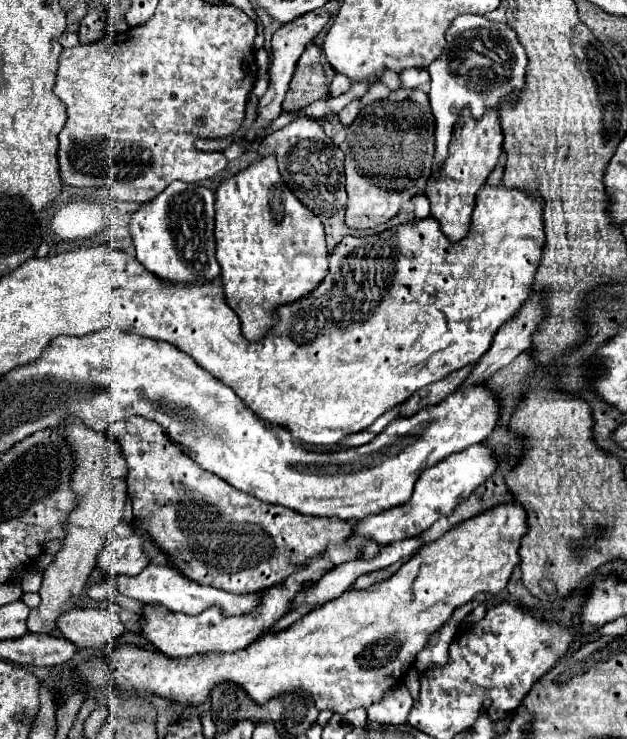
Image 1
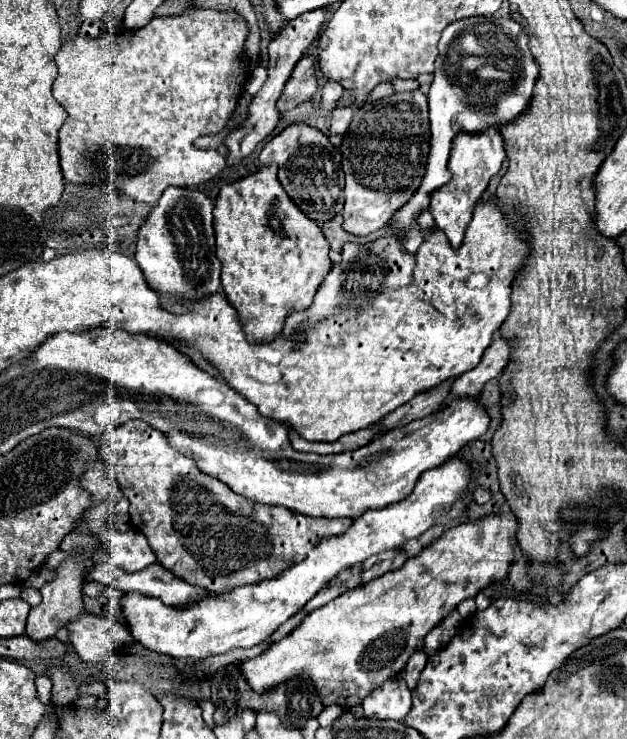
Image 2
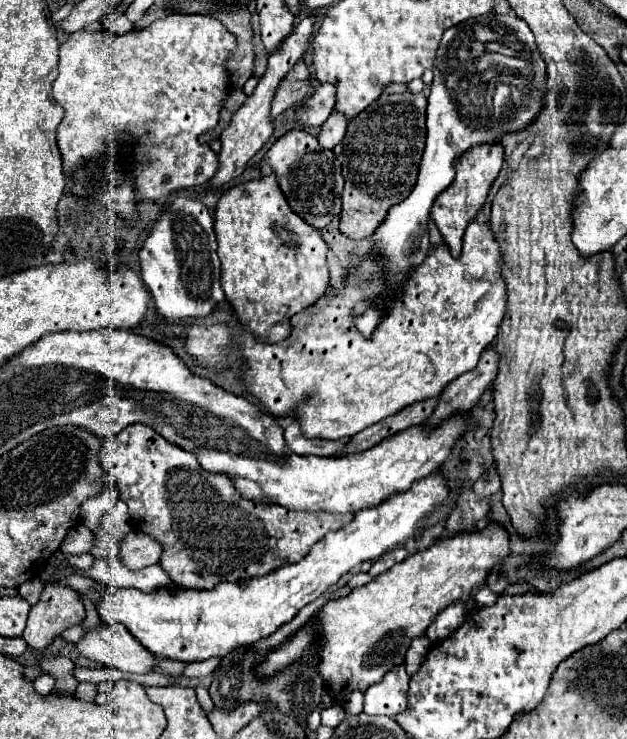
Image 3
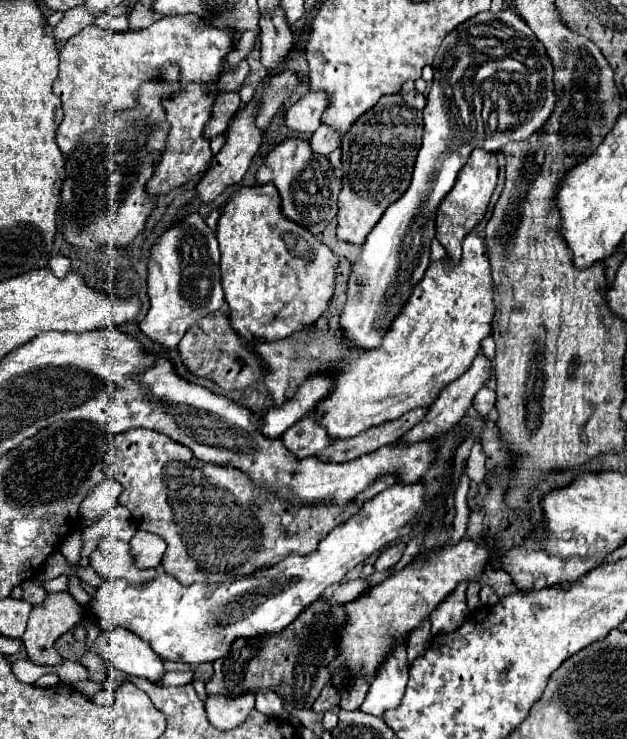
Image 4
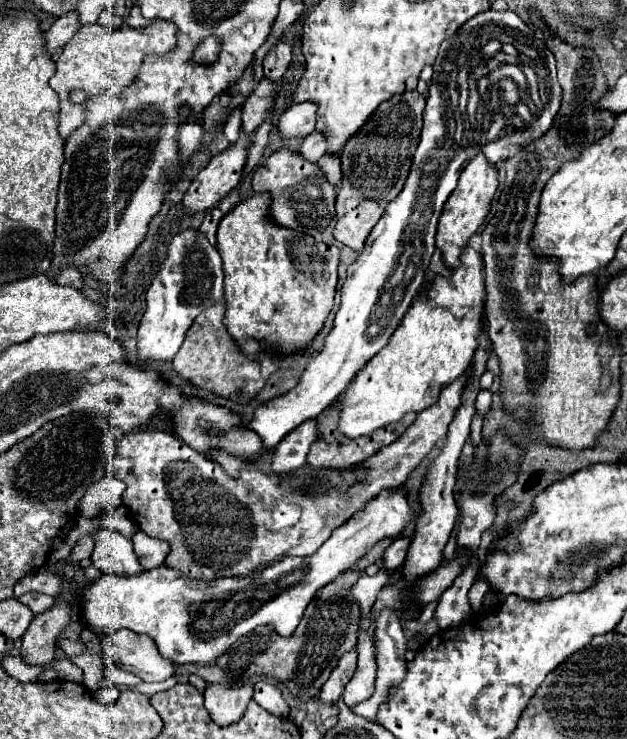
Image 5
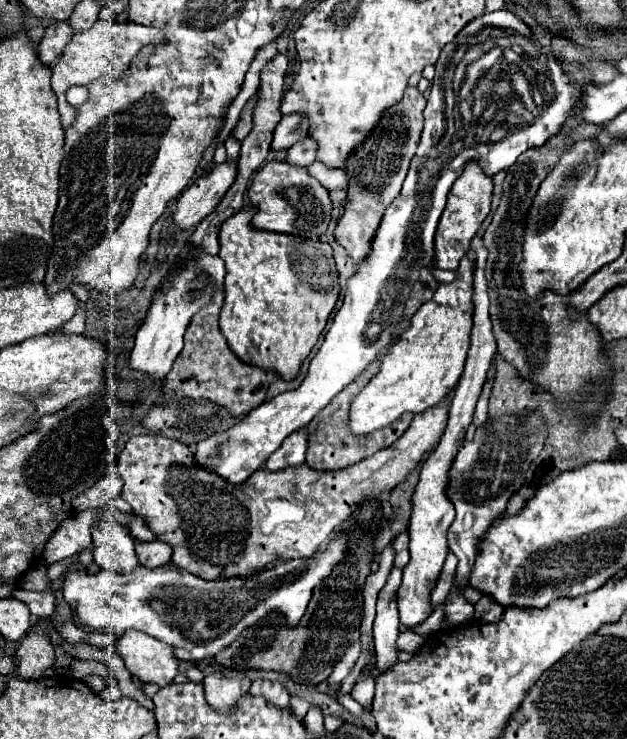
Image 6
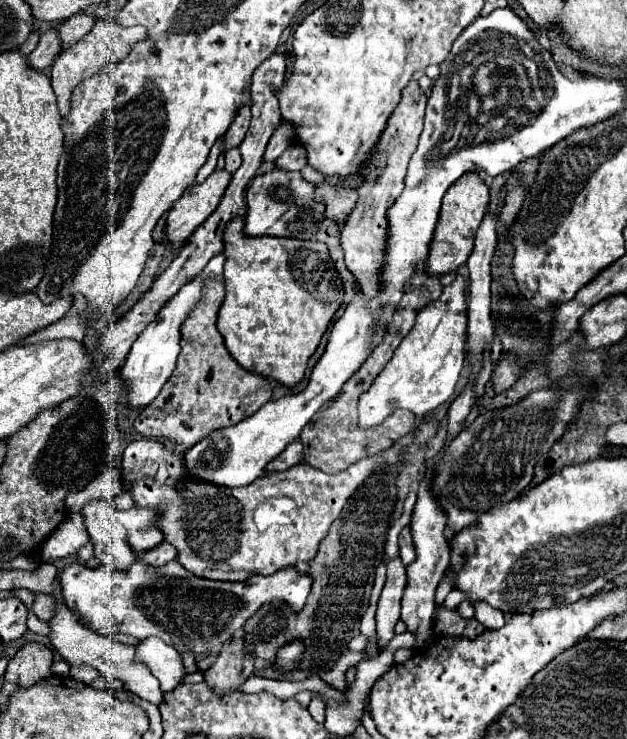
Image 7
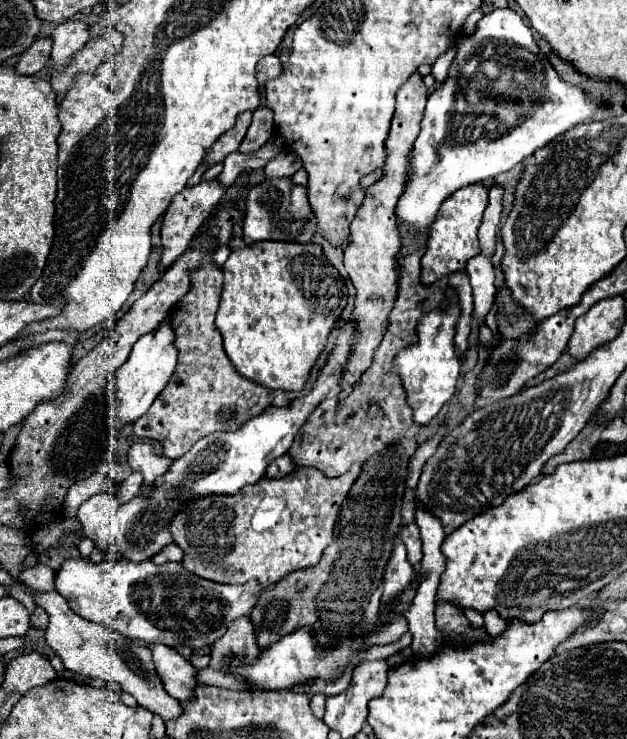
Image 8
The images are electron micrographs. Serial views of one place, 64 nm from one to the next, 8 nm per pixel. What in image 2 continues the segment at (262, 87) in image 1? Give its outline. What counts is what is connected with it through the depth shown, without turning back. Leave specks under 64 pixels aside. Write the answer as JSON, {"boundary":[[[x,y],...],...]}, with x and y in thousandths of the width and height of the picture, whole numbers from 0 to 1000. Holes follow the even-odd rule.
{"boundary":[[[408,88],[391,114],[391,123],[405,130],[418,119],[424,106],[426,95],[415,88]]]}

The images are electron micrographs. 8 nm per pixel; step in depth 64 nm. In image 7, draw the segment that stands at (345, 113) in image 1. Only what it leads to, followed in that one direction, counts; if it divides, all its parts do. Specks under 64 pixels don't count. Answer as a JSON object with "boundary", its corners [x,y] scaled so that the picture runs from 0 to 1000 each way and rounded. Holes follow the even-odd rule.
{"boundary":[[[469,195],[469,198],[456,200],[456,206],[447,214],[440,214],[437,222],[440,222],[440,227],[463,230],[463,233],[482,230],[485,225],[491,225],[491,219],[488,219],[488,203],[482,198]]]}

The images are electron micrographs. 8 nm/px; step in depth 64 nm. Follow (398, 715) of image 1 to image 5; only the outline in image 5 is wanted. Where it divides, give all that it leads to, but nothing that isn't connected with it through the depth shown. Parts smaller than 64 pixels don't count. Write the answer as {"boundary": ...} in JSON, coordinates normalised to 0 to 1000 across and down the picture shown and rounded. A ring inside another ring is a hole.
{"boundary":[[[612,823],[606,828],[606,836],[600,836],[600,853],[596,853],[596,863],[600,863],[600,896],[603,896],[603,909],[600,909],[600,936],[561,955],[561,963],[568,963],[568,969],[581,969],[587,974],[596,974],[600,972],[600,963],[603,963],[603,955],[609,950],[619,947],[619,931],[635,926],[644,915],[648,915],[648,893],[644,893],[644,882],[648,882],[648,861],[641,855],[641,842],[638,836],[632,834],[628,825],[622,823]]]}

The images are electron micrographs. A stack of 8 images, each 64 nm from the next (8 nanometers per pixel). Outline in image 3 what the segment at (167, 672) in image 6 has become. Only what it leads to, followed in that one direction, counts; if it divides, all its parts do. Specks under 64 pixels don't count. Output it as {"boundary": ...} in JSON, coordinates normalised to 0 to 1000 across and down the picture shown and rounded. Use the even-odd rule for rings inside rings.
{"boundary":[[[159,842],[153,853],[137,855],[124,869],[131,888],[147,896],[188,904],[195,909],[236,912],[249,904],[249,888],[236,882],[201,850],[198,844]]]}

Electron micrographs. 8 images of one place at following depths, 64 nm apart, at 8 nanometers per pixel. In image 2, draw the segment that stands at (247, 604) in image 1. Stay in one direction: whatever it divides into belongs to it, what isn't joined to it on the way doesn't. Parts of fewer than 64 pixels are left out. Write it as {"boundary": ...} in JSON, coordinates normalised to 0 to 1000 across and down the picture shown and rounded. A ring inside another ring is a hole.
{"boundary":[[[163,760],[163,763],[150,763],[150,769],[139,775],[147,785],[156,785],[175,796],[185,796],[191,801],[211,801],[211,798],[220,798],[226,801],[230,806],[242,806],[242,809],[255,809],[262,812],[262,817],[268,820],[281,820],[281,823],[297,823],[303,815],[329,806],[332,801],[325,796],[316,796],[316,793],[303,793],[290,785],[284,785],[274,774],[268,774],[262,766],[255,766],[252,760],[246,760],[242,766],[223,771],[223,774],[214,774],[214,777],[204,777],[204,774],[185,774],[185,769],[179,769],[179,763],[172,760]]]}

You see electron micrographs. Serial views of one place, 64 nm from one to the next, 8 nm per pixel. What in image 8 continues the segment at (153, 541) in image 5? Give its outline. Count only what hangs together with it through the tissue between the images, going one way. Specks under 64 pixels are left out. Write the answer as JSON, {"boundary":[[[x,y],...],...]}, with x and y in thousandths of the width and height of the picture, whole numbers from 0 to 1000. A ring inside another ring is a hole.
{"boundary":[[[268,736],[255,750],[246,752],[242,760],[249,760],[249,763],[262,763],[262,760],[290,760],[290,755],[293,755],[293,747],[290,747],[281,736]]]}

